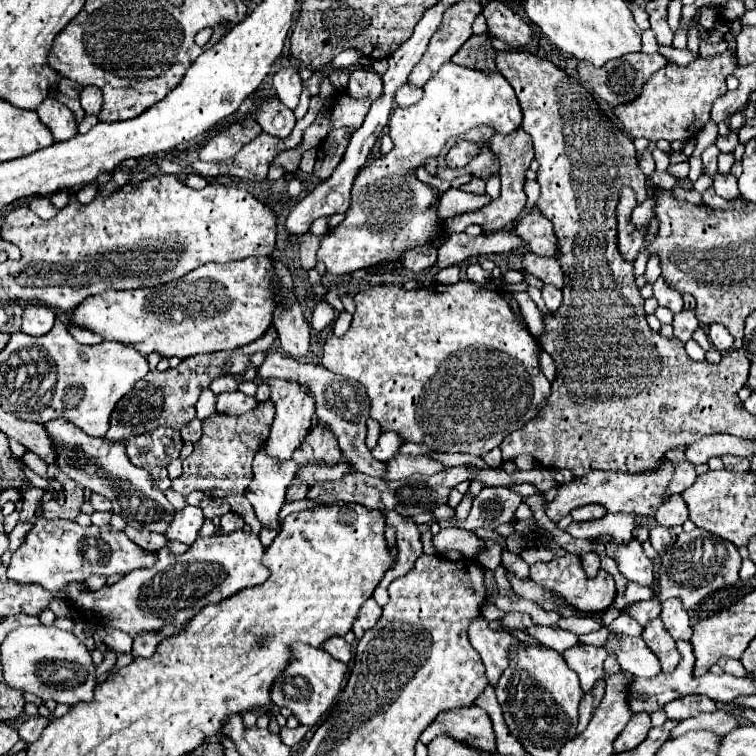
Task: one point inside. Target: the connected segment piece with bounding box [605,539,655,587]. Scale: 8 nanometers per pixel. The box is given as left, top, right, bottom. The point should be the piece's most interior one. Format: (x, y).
(632, 562)

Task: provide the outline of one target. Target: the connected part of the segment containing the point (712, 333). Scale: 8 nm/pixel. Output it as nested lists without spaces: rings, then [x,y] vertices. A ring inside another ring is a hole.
[[[713,323],[709,327],[709,339],[719,351],[729,351],[733,347],[733,335],[721,323]]]

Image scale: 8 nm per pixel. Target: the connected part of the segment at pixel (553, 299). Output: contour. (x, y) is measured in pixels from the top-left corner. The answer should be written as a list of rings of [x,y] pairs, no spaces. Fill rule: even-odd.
[[[543,283],[541,287],[541,293],[543,293],[543,301],[547,305],[549,311],[557,311],[557,307],[561,305],[561,291],[549,283]]]

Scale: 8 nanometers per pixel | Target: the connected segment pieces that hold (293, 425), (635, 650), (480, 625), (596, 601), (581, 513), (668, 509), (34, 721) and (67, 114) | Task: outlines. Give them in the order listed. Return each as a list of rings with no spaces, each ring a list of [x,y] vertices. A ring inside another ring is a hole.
[[[269,379],[267,383],[271,385],[271,401],[275,403],[277,413],[275,413],[275,421],[271,425],[271,431],[269,431],[269,437],[267,437],[263,449],[269,457],[283,463],[293,457],[293,451],[303,443],[305,435],[309,433],[309,429],[313,425],[315,407],[313,407],[313,399],[309,399],[309,391],[305,391],[305,387],[297,387],[295,383],[289,383],[283,379],[275,379],[275,381]]]
[[[609,635],[607,643],[609,653],[617,653],[617,661],[623,671],[629,671],[635,677],[651,679],[661,673],[661,663],[647,647],[643,637],[629,637],[629,635]]]
[[[483,619],[473,621],[469,627],[469,641],[473,647],[479,651],[485,669],[487,669],[487,679],[491,687],[497,687],[499,677],[509,665],[509,649],[521,643],[515,635],[503,633],[503,631],[493,631]]]
[[[575,553],[557,555],[557,557],[553,557],[549,563],[543,563],[543,561],[533,563],[533,565],[531,565],[531,579],[537,581],[539,585],[551,589],[551,591],[559,591],[561,595],[567,597],[567,601],[569,601],[573,607],[577,607],[579,611],[583,611],[583,613],[587,613],[587,615],[601,615],[601,613],[605,613],[605,611],[611,607],[611,603],[613,603],[613,599],[615,599],[615,595],[617,595],[613,577],[611,577],[607,571],[599,569],[597,577],[595,577],[595,579],[589,579],[589,577],[585,575],[585,571],[583,571],[581,557],[575,555]]]
[[[581,505],[577,509],[571,511],[571,517],[573,521],[589,521],[589,519],[597,519],[597,517],[603,517],[607,511],[603,505]]]
[[[671,495],[659,509],[657,509],[657,515],[655,519],[659,521],[659,525],[671,529],[675,525],[683,525],[687,519],[689,519],[689,513],[687,513],[687,505],[685,501],[681,499],[681,495]]]
[[[39,715],[29,717],[29,719],[19,727],[19,737],[21,737],[23,741],[27,741],[27,743],[33,743],[33,741],[39,739],[41,731],[43,731],[47,725],[49,725],[49,717],[39,717]]]
[[[53,93],[45,97],[45,101],[37,107],[39,119],[53,131],[55,141],[65,141],[73,135],[77,135],[75,117],[69,107],[65,107]]]

